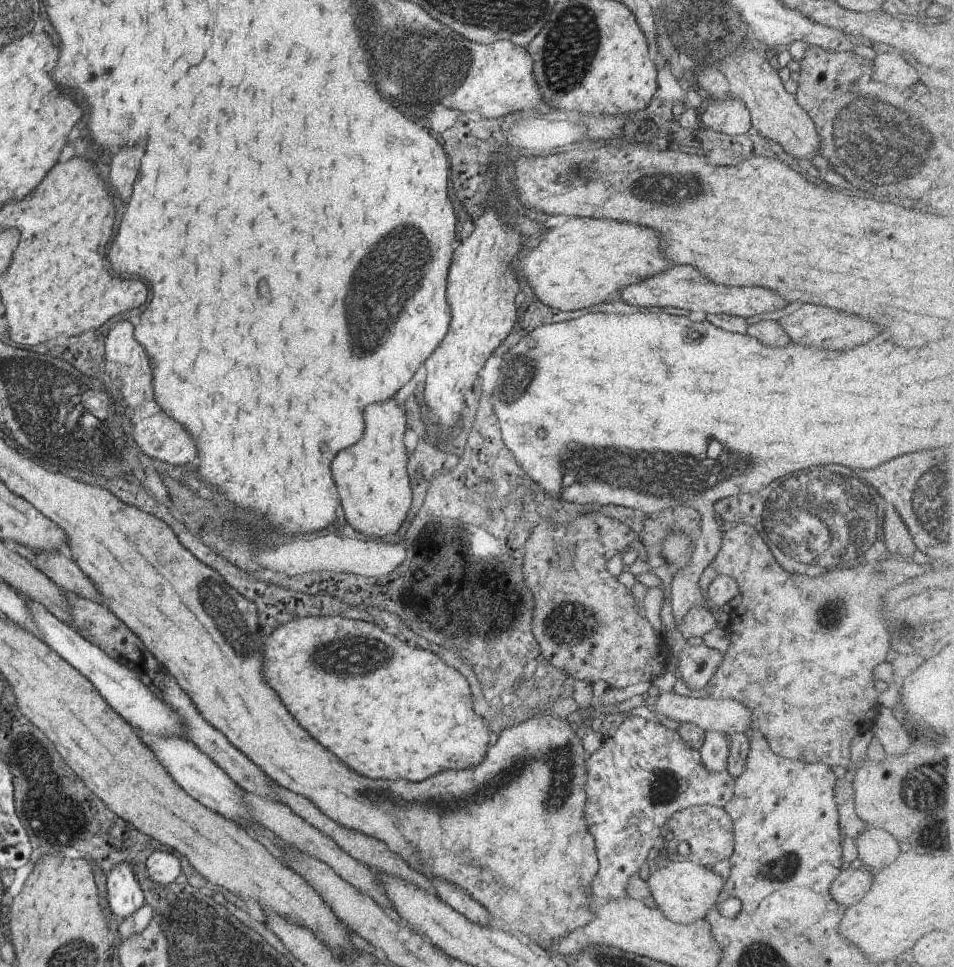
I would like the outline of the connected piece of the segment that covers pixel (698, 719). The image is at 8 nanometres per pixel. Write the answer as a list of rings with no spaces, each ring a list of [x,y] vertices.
[[[665,692],[658,696],[654,707],[650,706],[654,712],[666,715],[668,718],[678,722],[694,722],[705,731],[722,731],[727,734],[744,733],[753,722],[752,711],[743,704],[736,702],[733,698],[715,699],[714,697],[696,698],[687,695],[680,695],[674,692]]]

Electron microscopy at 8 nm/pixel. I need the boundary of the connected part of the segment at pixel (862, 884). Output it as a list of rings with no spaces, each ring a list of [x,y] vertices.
[[[863,865],[859,868],[842,869],[831,884],[831,895],[834,900],[842,906],[852,906],[852,904],[860,902],[868,892],[874,872],[873,869]]]

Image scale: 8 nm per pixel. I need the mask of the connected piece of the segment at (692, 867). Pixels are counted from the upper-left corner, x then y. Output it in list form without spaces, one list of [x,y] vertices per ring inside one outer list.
[[[691,861],[670,862],[652,875],[644,875],[647,880],[654,902],[658,904],[666,918],[681,925],[689,925],[697,920],[704,920],[707,912],[714,906],[723,890],[725,880],[712,868],[703,867]]]

